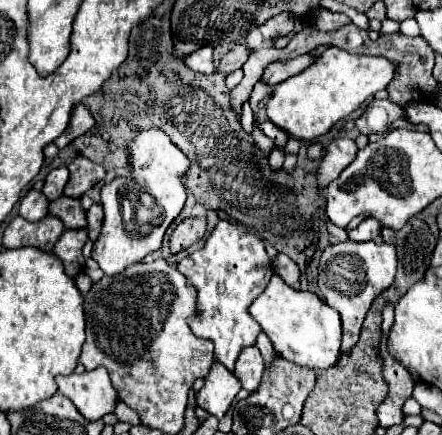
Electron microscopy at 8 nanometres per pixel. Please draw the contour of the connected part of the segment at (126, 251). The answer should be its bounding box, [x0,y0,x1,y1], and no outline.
[91,129,191,275]

